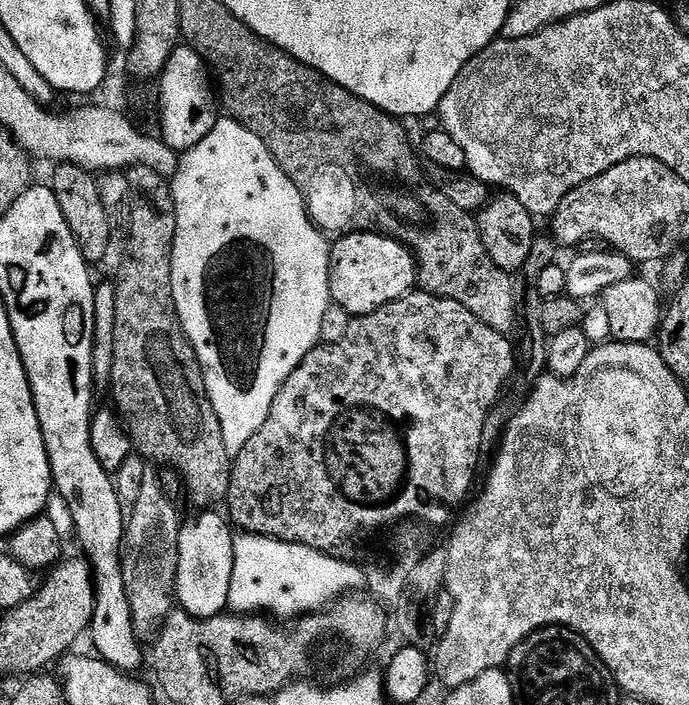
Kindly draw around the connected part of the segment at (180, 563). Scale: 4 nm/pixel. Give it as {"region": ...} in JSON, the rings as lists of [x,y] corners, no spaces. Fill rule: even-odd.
{"region":[[[202,510],[195,513],[194,517],[188,517],[181,523],[179,531],[176,533],[176,570],[175,570],[175,601],[180,603],[185,598],[208,598],[212,594],[215,598],[212,602],[204,600],[200,602],[188,602],[185,604],[183,611],[195,618],[206,619],[214,615],[221,614],[225,611],[225,599],[228,593],[228,582],[230,580],[231,567],[231,543],[233,541],[233,531],[230,532],[225,520],[214,510]]]}

